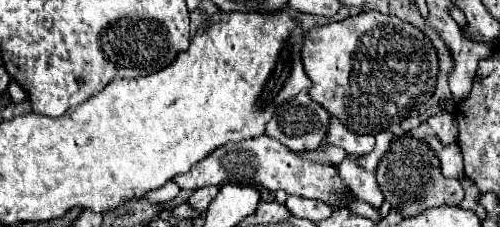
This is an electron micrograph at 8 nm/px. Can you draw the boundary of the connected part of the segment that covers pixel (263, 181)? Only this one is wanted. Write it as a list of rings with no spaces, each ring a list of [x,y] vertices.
[[[265,134],[257,138],[241,140],[237,144],[225,144],[225,148],[213,150],[205,160],[201,160],[201,164],[195,164],[187,174],[175,176],[173,180],[179,188],[187,188],[187,190],[197,190],[203,186],[221,186],[227,182],[265,186],[267,190],[273,190],[273,192],[281,188],[287,194],[323,200],[323,202],[329,202],[331,206],[333,204],[343,206],[343,202],[339,202],[339,194],[337,194],[339,190],[343,190],[349,198],[353,198],[351,192],[341,184],[337,176],[337,168],[333,164],[323,166],[323,164],[301,160],[295,154],[291,154],[289,148],[285,148],[281,142]]]

